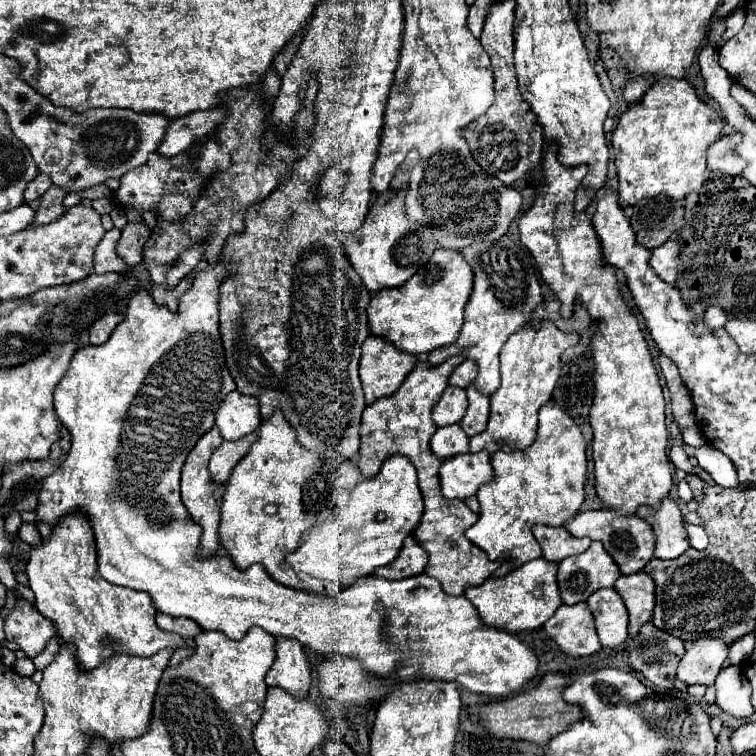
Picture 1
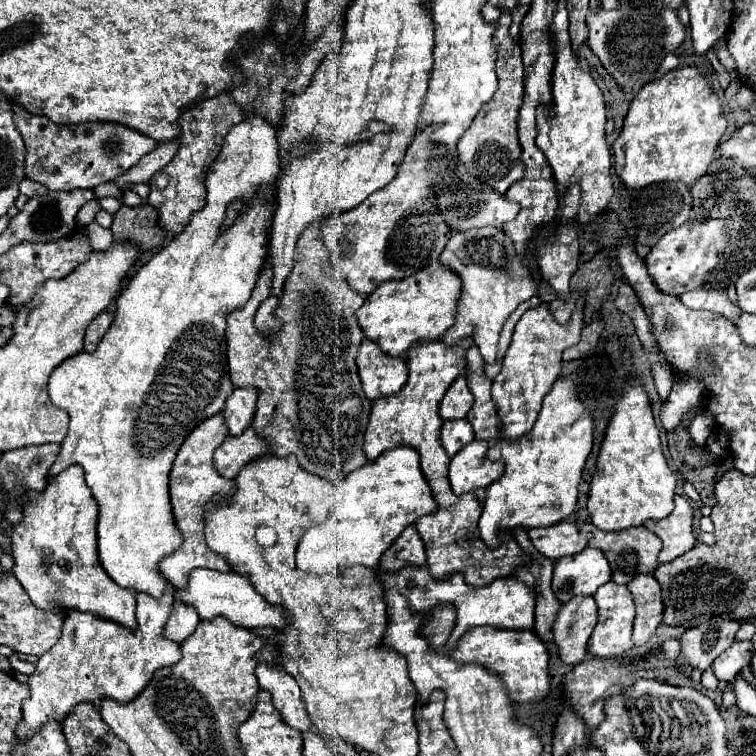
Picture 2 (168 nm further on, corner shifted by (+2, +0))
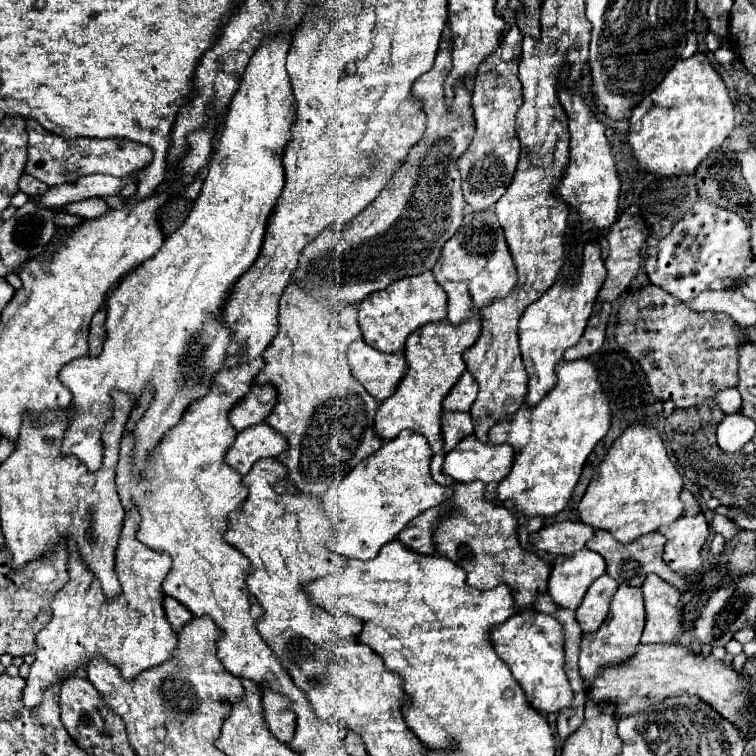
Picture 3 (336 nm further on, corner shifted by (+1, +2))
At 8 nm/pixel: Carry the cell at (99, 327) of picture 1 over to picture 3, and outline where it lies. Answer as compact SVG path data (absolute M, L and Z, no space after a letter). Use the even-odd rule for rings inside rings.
M100 309L92 317L92 323L90 323L90 335L88 335L90 351L88 351L88 355L92 355L92 357L100 355L100 351L102 351L102 343L104 343L104 337L106 337L104 323L106 323L106 309Z

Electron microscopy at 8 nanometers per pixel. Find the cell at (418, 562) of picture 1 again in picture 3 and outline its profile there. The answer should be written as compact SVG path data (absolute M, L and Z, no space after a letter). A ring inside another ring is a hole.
M440 507L438 509L430 509L426 513L422 513L420 517L412 519L410 525L400 531L398 541L402 545L406 545L408 549L412 549L414 553L432 555L434 553L434 547L432 547L432 527L434 527L438 515L440 515Z

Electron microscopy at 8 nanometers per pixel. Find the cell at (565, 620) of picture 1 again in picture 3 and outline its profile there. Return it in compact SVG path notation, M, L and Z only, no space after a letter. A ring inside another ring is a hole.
M602 575L596 583L590 585L590 589L584 595L584 601L576 609L576 621L580 623L582 633L596 631L608 613L608 603L612 593L616 591L618 583L612 581L612 577Z

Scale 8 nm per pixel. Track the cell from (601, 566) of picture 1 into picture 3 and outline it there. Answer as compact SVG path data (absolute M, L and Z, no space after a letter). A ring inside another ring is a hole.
M582 549L570 557L556 557L548 581L548 593L556 605L576 609L588 587L604 573L606 561L590 549Z

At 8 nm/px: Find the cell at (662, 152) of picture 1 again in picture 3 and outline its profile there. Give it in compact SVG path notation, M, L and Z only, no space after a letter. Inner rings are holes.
M704 53L680 59L662 83L632 109L628 143L640 169L656 177L694 175L706 155L726 141L734 129L734 103Z

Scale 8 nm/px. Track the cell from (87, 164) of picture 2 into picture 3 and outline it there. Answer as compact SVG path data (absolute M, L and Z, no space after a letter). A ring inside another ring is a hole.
M26 119L26 131L28 131L28 161L26 161L26 173L44 181L48 187L74 183L80 177L92 175L92 173L104 173L114 177L124 177L132 171L138 171L146 167L154 151L148 145L130 141L130 139L92 139L92 137L76 137L66 139L56 137L54 133L48 133L38 121Z

